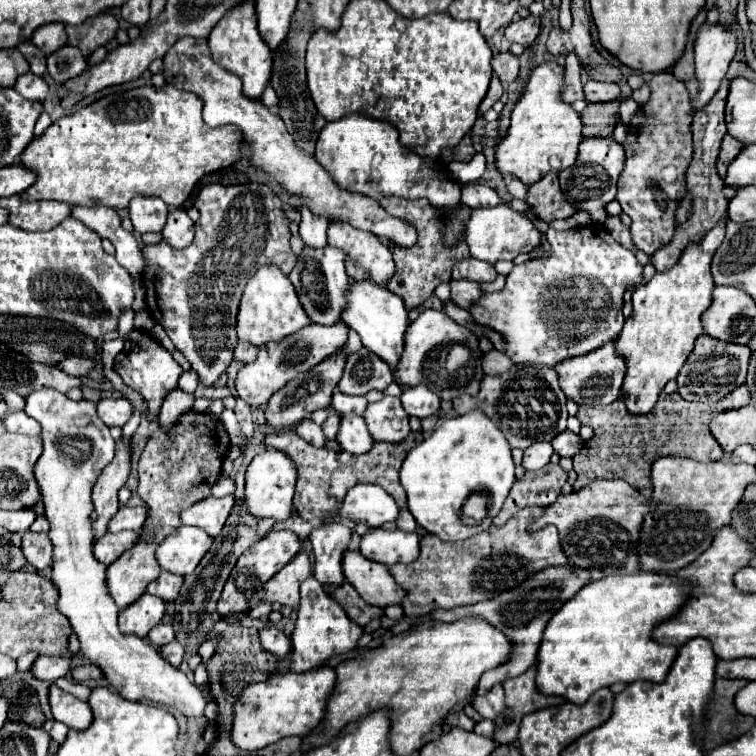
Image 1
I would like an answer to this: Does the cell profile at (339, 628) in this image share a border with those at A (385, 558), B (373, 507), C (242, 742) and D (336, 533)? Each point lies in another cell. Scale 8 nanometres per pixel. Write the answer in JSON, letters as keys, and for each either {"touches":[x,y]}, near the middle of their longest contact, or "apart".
{"A":"apart","B":"apart","C":{"touches":[306,671]},"D":{"touches":[317,579]}}

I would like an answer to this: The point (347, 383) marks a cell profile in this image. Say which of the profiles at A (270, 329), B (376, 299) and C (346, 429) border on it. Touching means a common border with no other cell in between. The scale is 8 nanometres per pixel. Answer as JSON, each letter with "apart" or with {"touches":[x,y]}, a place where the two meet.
{"A":"apart","B":{"touches":[379,357]},"C":"apart"}

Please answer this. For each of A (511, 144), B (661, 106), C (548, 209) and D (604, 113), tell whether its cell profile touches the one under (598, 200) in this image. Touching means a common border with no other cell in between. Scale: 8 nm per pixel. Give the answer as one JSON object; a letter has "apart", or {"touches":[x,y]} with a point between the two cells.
{"A":{"touches":[575,158]},"B":{"touches":[622,171]},"C":{"touches":[563,194]},"D":{"touches":[598,136]}}

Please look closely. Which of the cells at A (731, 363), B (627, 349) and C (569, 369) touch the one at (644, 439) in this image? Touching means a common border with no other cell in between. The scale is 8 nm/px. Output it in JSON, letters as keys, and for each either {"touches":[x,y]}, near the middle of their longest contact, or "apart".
{"A":{"touches":[707,402]},"B":{"touches":[639,414]},"C":{"touches":[600,404]}}

